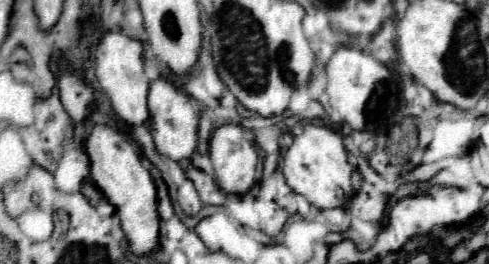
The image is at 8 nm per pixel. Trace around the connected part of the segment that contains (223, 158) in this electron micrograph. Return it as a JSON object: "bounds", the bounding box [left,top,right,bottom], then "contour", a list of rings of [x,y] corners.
{"bounds":[210,123,258,195],"contour":[[[224,123],[224,125],[220,125],[220,127],[216,127],[212,131],[212,137],[210,137],[210,161],[212,161],[214,173],[216,173],[216,183],[226,193],[242,195],[256,183],[258,155],[256,155],[256,149],[254,149],[252,141],[248,141],[244,137],[244,129],[238,123]]]}

